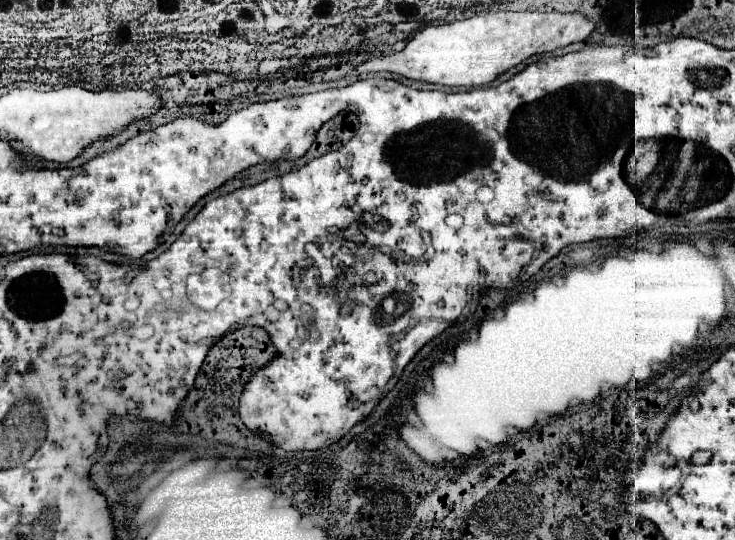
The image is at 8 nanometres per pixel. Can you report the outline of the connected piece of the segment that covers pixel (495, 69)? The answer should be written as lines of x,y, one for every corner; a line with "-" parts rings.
496,11
474,15
464,21
428,25
418,31
400,53
372,57
358,67
358,73
392,71
408,79
440,83
448,87
480,87
494,81
500,73
522,63
530,55
548,53
558,47
584,41
596,23
582,13
556,11

